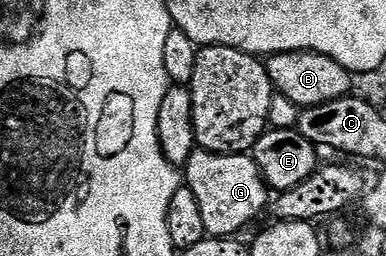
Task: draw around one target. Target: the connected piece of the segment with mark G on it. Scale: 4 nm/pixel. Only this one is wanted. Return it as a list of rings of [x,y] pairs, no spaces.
[[[194,150],[191,158],[186,161],[183,168],[183,179],[195,193],[199,201],[199,209],[203,216],[206,236],[209,237],[233,237],[241,231],[261,210],[268,208],[271,203],[270,188],[265,186],[265,178],[255,165],[252,154],[244,155],[216,155],[210,151]]]

